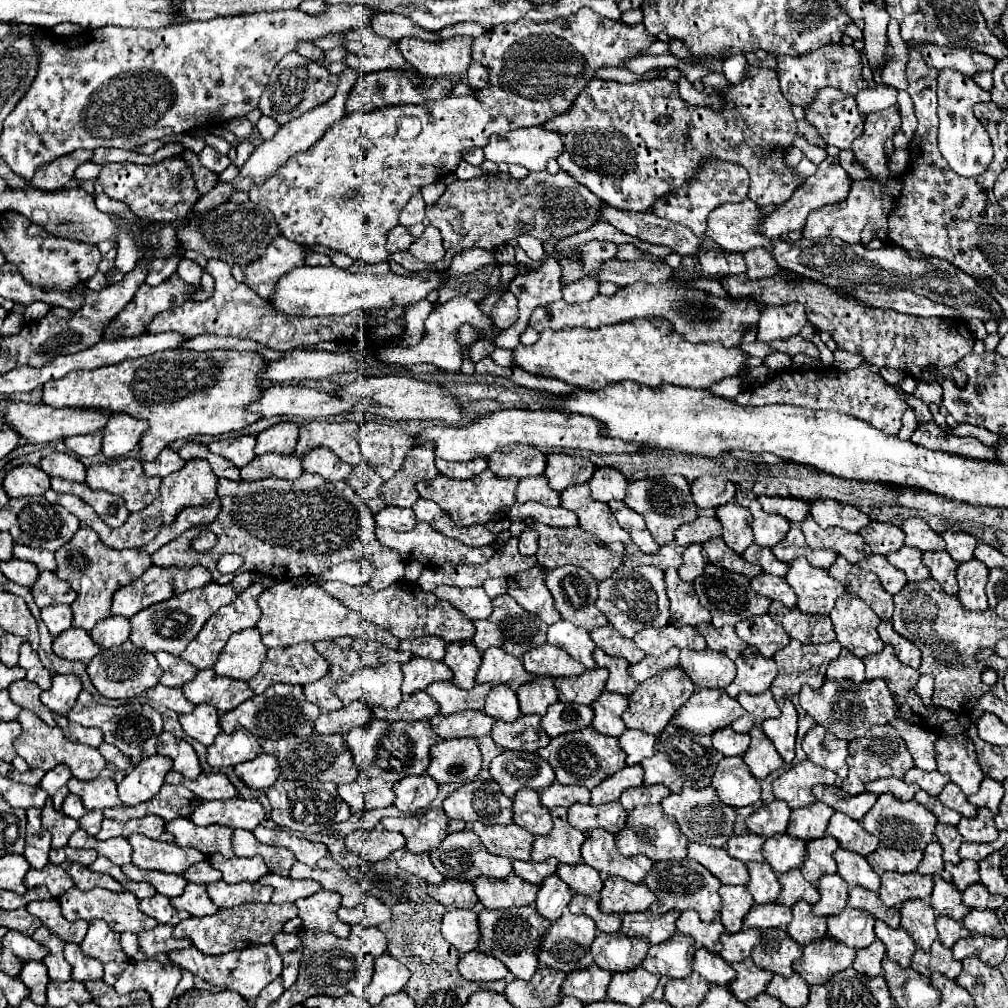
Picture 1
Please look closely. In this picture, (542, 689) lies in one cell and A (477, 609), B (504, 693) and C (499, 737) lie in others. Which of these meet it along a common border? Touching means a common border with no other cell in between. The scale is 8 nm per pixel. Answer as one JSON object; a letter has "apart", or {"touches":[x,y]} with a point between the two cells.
{"A":"apart","B":{"touches":[518,701]},"C":{"touches":[532,713]}}

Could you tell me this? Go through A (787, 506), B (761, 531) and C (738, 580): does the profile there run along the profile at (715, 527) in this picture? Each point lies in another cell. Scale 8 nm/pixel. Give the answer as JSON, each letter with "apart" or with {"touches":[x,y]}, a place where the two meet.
{"A":"apart","B":"apart","C":"apart"}

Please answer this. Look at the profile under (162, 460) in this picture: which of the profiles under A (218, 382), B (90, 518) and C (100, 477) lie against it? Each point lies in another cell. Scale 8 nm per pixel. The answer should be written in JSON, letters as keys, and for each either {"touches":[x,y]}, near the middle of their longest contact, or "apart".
{"A":{"touches":[155,456]},"B":{"touches":[174,471]},"C":{"touches":[148,474]}}

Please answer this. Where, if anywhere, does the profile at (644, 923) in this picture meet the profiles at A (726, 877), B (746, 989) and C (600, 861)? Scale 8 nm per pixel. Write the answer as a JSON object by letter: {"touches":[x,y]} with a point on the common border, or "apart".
{"A":"apart","B":"apart","C":"apart"}

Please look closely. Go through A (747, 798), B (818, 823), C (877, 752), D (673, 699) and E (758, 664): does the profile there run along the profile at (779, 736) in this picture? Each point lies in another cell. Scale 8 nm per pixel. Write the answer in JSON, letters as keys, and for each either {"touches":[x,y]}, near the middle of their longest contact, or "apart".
{"A":"apart","B":"apart","C":"apart","D":"apart","E":"apart"}

